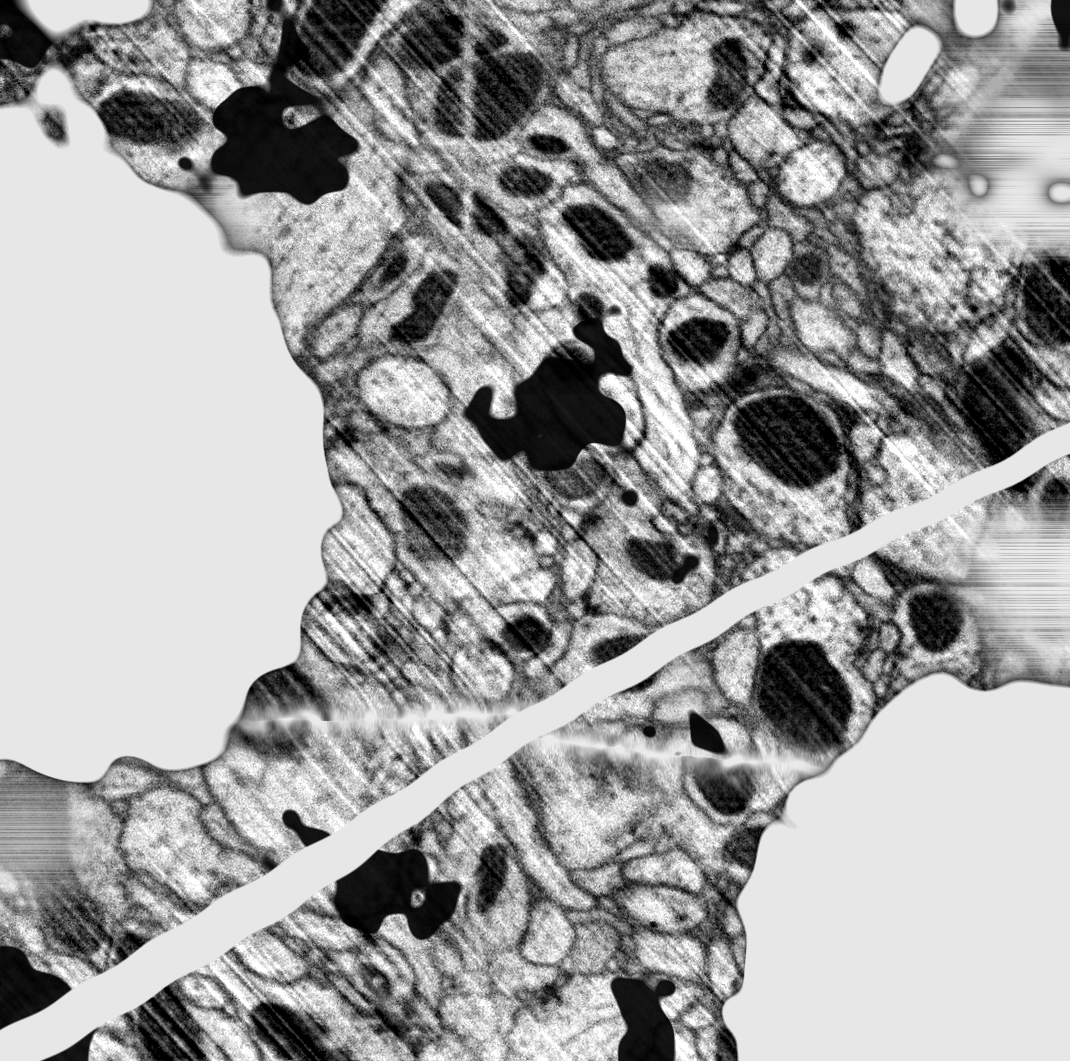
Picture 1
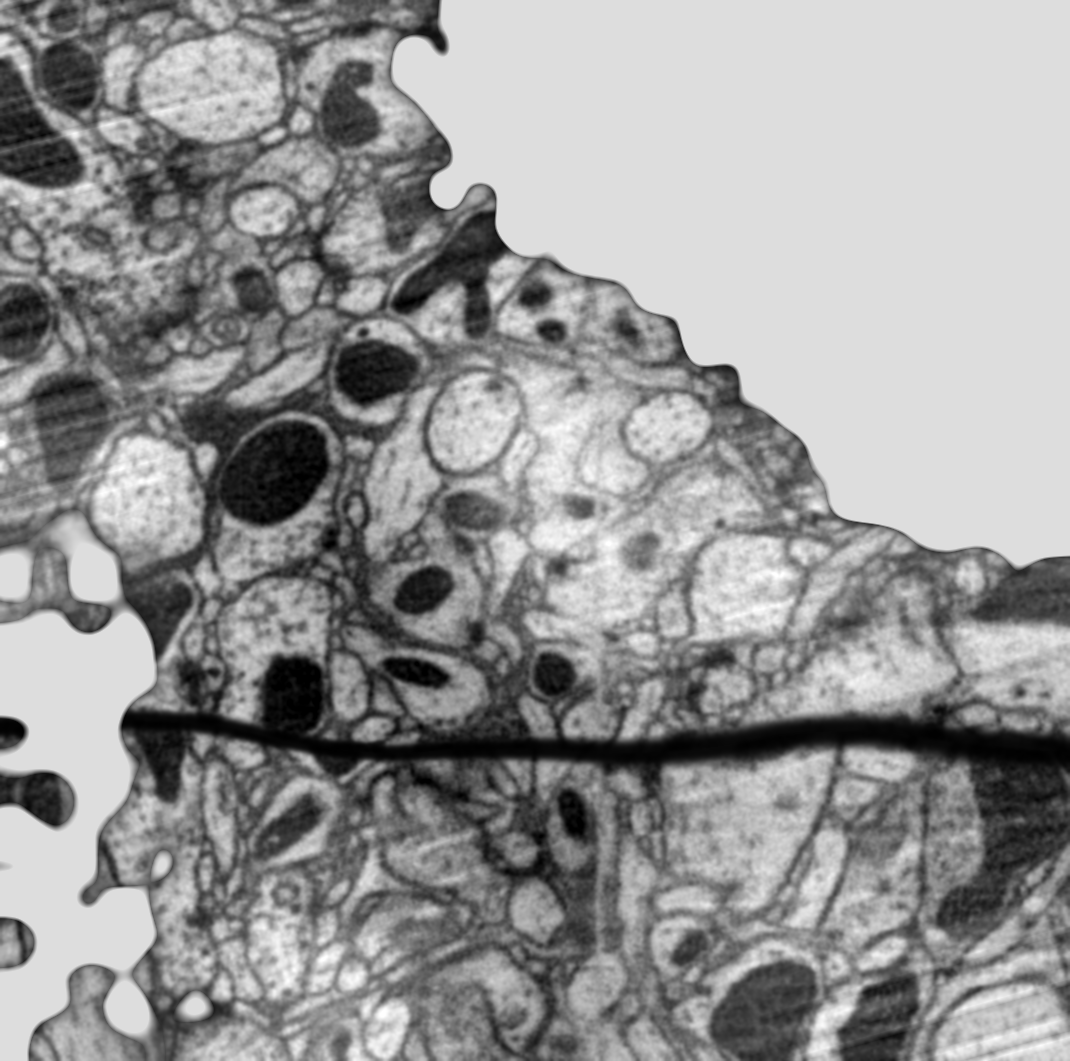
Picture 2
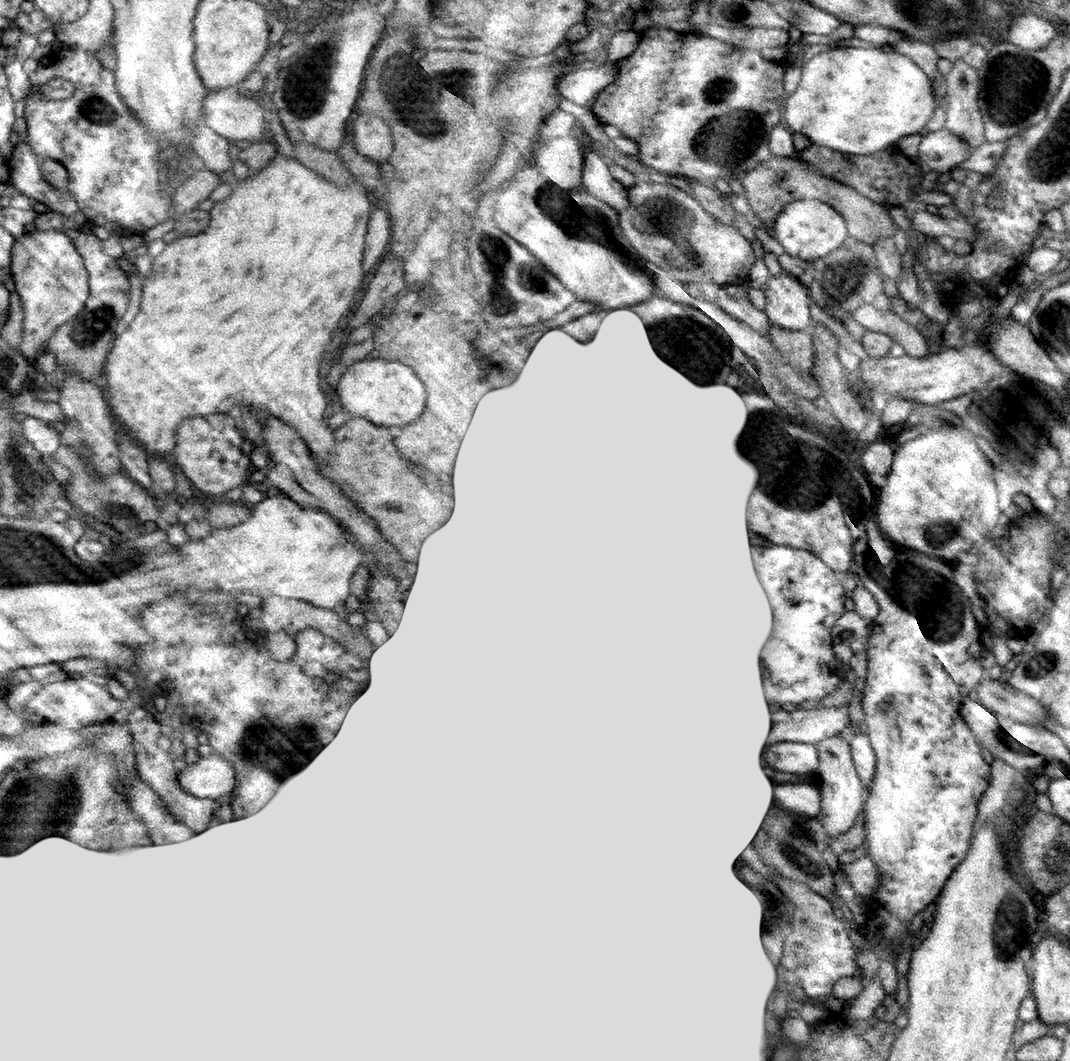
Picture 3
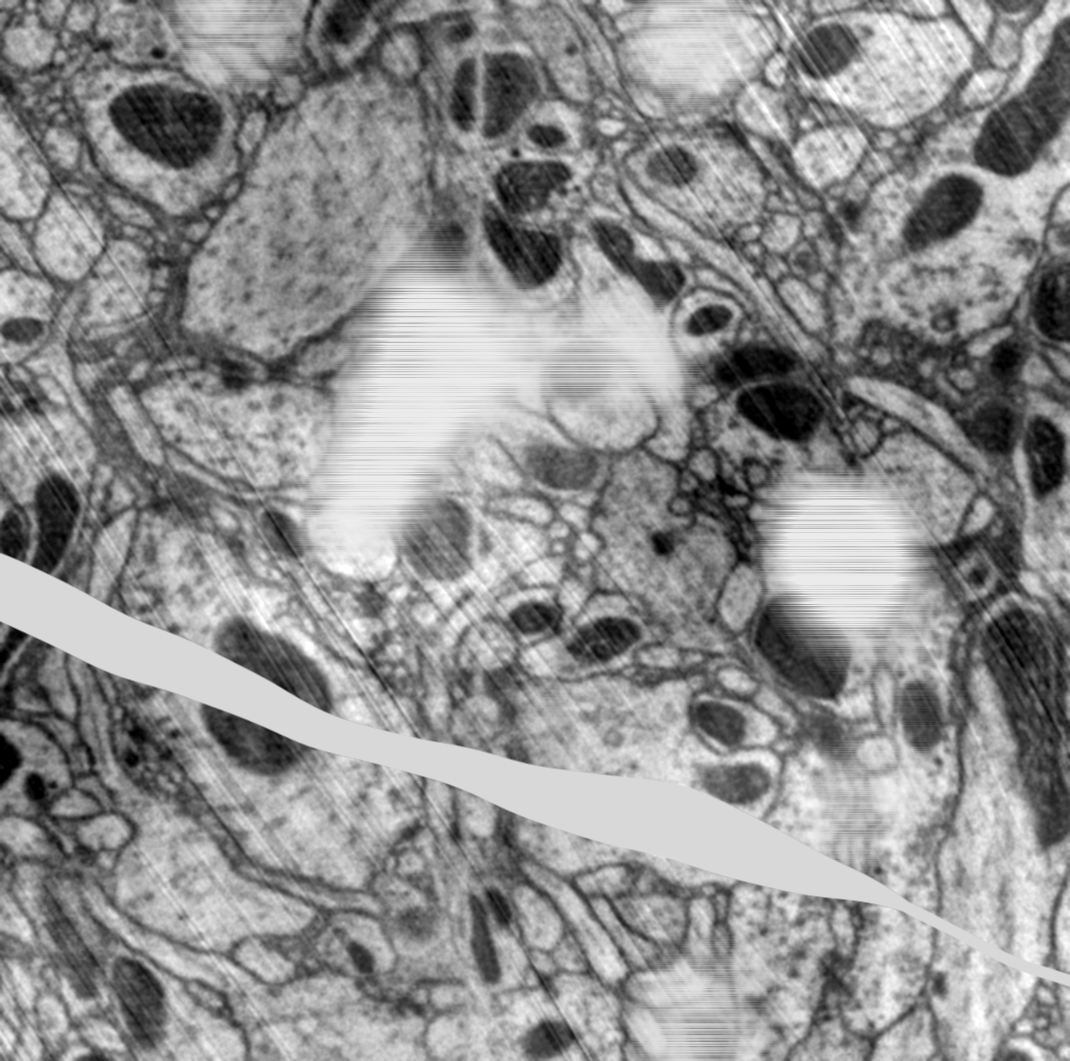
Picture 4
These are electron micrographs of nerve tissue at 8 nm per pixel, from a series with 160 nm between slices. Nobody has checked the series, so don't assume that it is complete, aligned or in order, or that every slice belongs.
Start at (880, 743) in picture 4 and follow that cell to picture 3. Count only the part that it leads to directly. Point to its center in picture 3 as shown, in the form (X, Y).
(803, 759)

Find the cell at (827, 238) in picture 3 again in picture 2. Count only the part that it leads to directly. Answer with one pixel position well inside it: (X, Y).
(262, 211)

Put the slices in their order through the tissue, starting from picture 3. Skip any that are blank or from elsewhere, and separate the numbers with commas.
3, 2, 1, 4

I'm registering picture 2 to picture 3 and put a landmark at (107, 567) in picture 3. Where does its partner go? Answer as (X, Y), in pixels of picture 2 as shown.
(950, 606)

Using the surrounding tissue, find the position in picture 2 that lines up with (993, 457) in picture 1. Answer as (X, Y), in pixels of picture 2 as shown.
(79, 479)

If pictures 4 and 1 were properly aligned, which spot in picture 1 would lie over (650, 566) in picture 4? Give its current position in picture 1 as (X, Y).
(640, 587)

